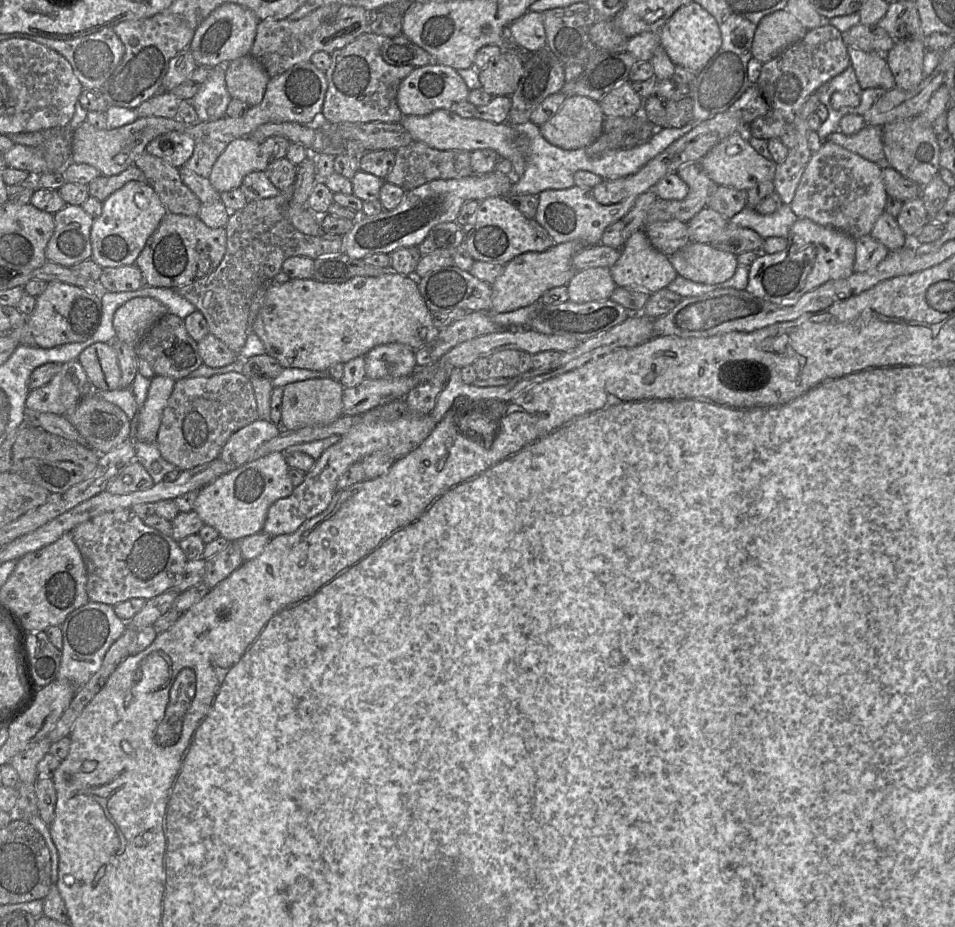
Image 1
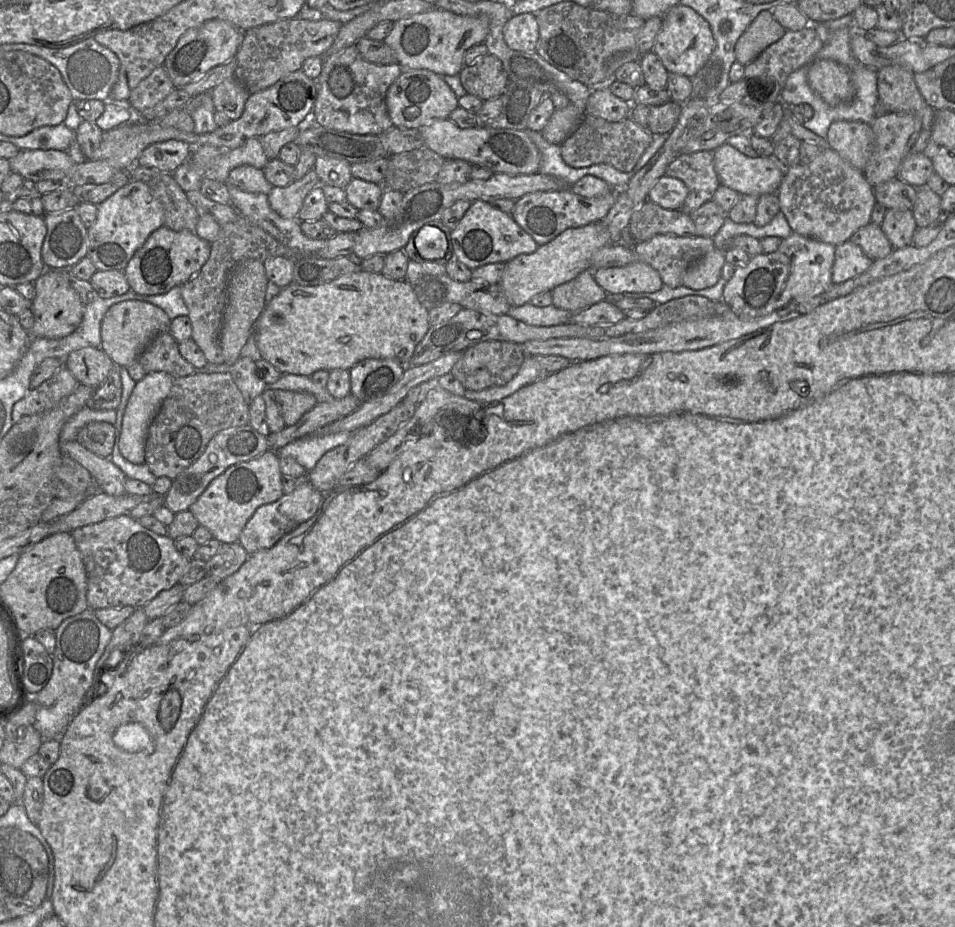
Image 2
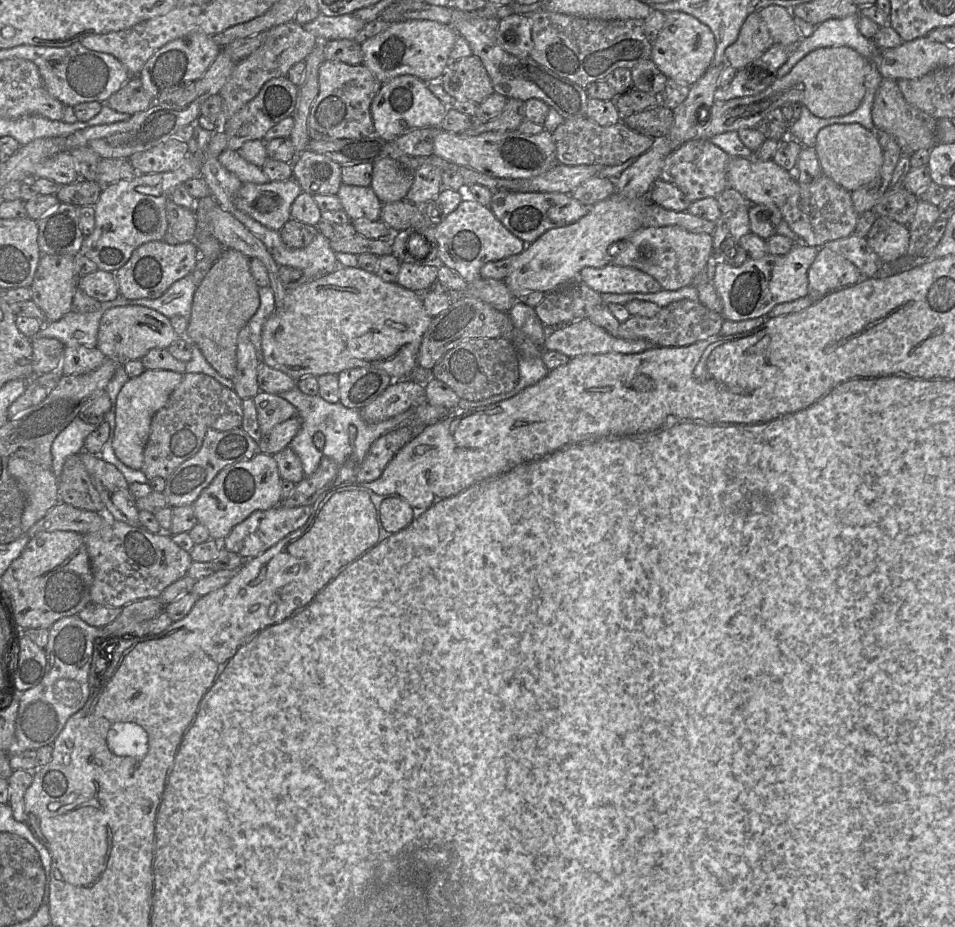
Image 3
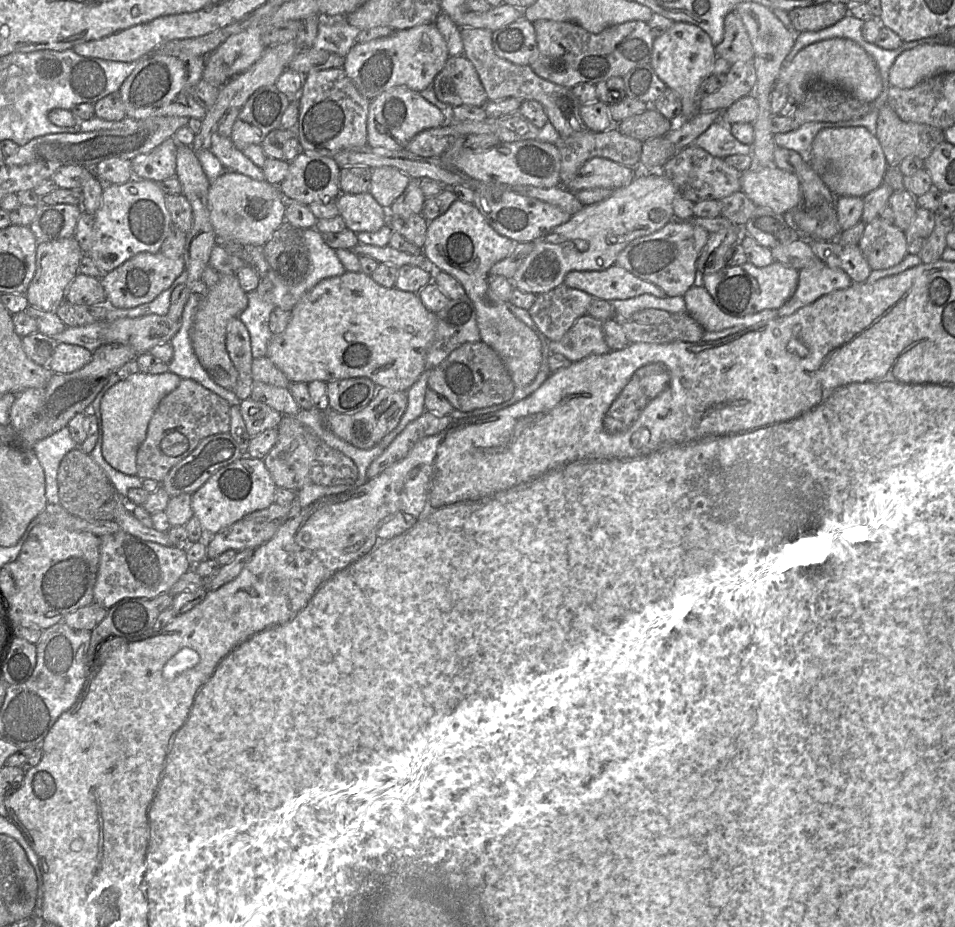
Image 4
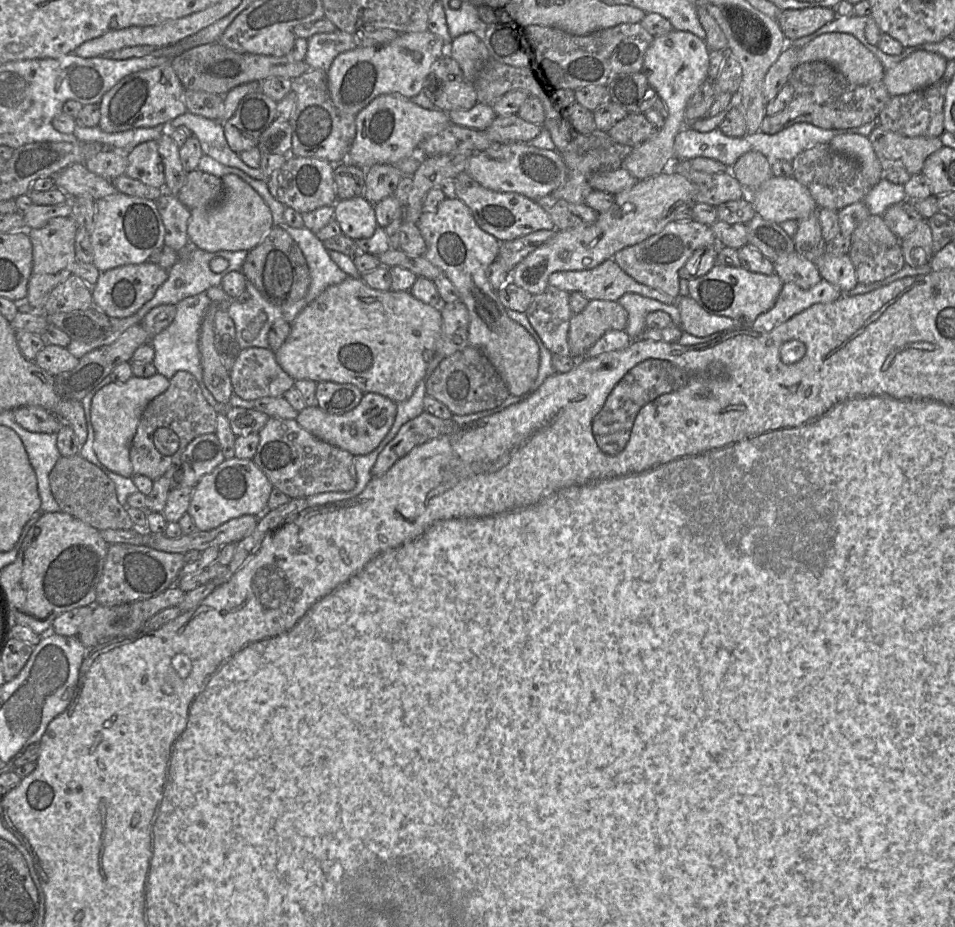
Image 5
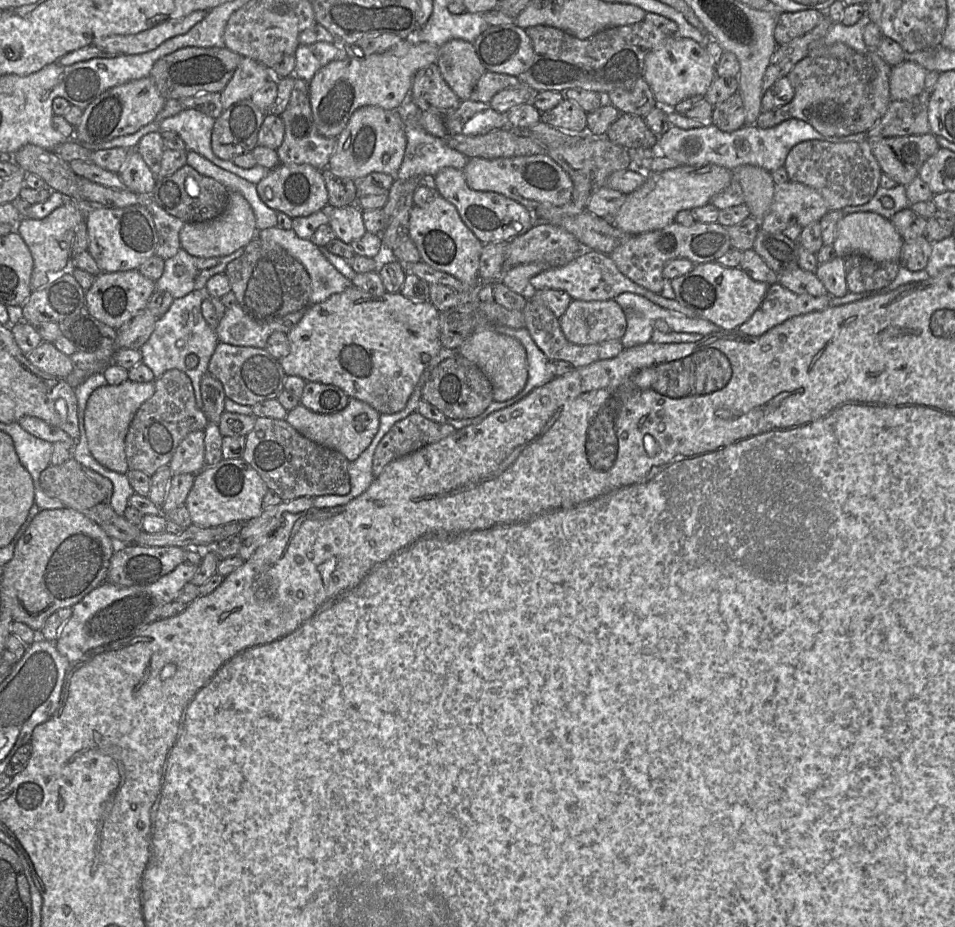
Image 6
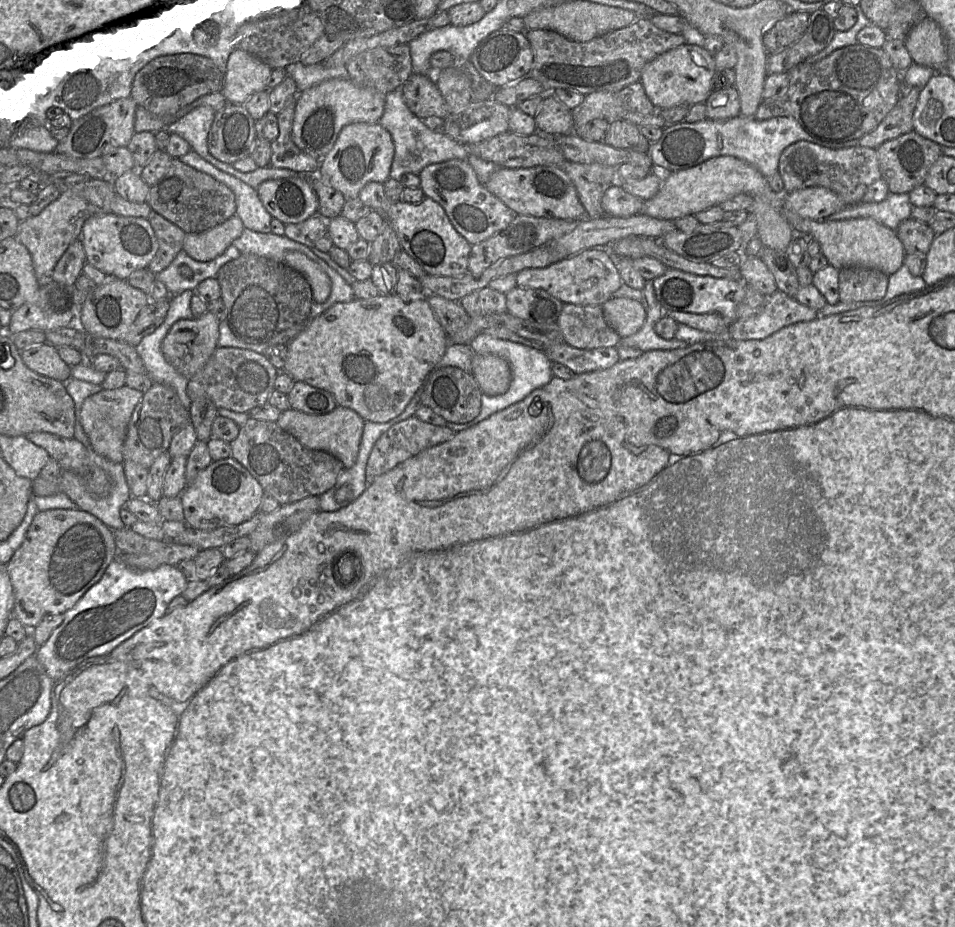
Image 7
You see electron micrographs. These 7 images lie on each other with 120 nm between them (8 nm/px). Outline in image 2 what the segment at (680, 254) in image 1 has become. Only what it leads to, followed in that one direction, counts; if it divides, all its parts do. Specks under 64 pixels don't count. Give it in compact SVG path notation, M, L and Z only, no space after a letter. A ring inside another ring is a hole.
M715 248L687 269L682 279L683 286L694 290L714 286L720 279L725 263L725 250Z

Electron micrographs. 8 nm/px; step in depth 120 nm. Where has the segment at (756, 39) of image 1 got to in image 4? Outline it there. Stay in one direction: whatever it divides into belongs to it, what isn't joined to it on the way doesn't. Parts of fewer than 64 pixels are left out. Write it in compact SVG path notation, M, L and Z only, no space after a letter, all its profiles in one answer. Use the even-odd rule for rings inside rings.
M730 12L724 19L723 40L715 48L715 54L730 65L753 59L753 47L741 18Z

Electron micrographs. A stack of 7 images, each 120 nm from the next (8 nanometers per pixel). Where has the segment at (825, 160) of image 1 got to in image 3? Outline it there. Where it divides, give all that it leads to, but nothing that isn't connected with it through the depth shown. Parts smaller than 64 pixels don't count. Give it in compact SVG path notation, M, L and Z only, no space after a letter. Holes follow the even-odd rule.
M824 174L812 183L798 183L794 176L793 193L781 207L783 219L790 228L800 237L801 242L808 246L821 248L825 243L848 237L855 232L859 214L856 212L851 192L834 182Z

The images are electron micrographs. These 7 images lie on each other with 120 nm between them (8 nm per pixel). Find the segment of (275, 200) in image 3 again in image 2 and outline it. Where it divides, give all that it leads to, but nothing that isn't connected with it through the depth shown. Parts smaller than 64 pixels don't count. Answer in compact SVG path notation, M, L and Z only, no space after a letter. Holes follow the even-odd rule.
M312 168L301 179L294 180L285 187L274 186L267 194L269 204L283 218L296 217L306 196L317 186L320 186L320 180Z

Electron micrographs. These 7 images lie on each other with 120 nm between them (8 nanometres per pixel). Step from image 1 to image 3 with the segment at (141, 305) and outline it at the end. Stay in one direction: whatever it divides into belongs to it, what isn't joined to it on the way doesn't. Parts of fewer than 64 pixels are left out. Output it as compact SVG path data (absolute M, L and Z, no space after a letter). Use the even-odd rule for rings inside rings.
M139 305L118 306L107 310L102 316L97 348L107 358L124 365L129 360L141 360L152 349L167 349L179 337L170 319L160 312Z

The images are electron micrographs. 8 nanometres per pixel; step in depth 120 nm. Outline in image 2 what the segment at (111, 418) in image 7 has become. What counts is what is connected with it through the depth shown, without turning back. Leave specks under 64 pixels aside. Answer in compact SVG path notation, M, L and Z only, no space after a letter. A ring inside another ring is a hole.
M149 372L136 385L131 393L122 419L119 450L122 456L133 464L145 463L145 448L151 422L157 415L163 401L178 377L167 372Z

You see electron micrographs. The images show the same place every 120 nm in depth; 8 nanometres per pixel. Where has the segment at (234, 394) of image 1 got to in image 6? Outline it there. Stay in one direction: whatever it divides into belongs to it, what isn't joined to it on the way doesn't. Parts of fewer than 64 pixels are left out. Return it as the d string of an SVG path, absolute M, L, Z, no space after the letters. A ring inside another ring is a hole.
M179 369L166 371L155 380L155 392L135 413L125 438L128 468L152 476L159 468L169 465L182 440L196 430L204 430L208 419L197 406L191 379Z

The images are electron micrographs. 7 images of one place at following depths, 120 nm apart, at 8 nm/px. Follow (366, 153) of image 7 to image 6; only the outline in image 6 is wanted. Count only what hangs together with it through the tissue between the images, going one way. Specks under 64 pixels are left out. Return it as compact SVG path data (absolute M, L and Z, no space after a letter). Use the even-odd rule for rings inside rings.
M364 106L351 115L345 129L337 137L335 149L325 169L355 181L372 172L382 172L396 177L405 148L405 123L399 110Z

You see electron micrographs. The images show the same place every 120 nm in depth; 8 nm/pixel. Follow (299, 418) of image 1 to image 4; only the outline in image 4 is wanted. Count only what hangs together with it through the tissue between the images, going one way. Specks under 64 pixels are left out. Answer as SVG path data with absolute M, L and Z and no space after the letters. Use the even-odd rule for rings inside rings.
M250 397L241 400L239 409L250 437L277 427L283 417L279 411L262 402L254 401Z

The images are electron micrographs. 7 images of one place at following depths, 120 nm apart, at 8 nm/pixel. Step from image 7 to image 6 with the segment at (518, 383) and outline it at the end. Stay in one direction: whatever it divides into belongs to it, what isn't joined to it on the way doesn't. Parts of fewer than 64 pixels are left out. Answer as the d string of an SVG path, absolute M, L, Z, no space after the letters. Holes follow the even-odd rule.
M510 327L493 328L495 328L497 332L503 335L518 340L523 345L526 351L528 369L527 383L523 390L515 397L503 402L493 401L487 407L487 409L477 417L468 419L447 418L447 423L452 425L456 430L479 423L495 411L511 406L512 404L518 402L519 400L527 396L535 388L544 385L555 377L553 372L553 362L550 361L535 344L526 327L520 329L513 329Z

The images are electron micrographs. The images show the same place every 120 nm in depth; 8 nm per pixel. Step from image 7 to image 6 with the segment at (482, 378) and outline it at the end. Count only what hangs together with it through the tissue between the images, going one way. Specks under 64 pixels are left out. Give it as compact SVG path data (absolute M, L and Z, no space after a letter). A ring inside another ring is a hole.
M493 327L477 329L458 348L458 354L487 375L492 383L494 401L503 402L515 397L527 383L528 369L523 345L518 340L497 332Z

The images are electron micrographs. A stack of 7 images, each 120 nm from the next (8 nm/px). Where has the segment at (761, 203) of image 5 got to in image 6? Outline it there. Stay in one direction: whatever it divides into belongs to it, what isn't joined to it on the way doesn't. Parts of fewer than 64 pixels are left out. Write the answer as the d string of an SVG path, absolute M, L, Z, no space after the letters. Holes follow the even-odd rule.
M789 180L775 185L773 202L761 222L761 229L768 233L782 233L793 225L805 228L820 222L828 212L829 208L818 191Z

